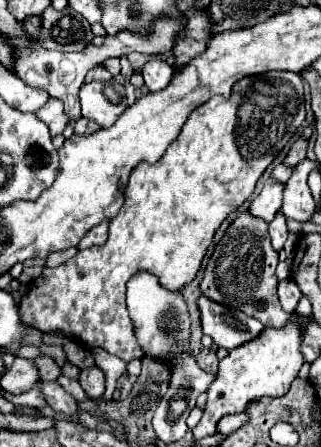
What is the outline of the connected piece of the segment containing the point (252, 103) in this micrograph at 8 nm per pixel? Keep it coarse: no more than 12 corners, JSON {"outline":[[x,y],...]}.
{"outline":[[298,73],[244,77],[132,171],[108,241],[22,299],[124,361],[128,279],[196,277],[304,123]]}

